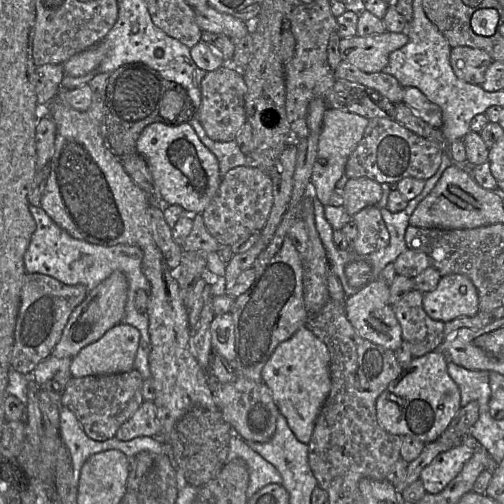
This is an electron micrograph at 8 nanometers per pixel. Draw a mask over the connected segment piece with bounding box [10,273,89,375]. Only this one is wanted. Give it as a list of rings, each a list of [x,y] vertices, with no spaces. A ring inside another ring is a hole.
[[[27,273],[15,324],[11,367],[22,374],[32,375],[36,366],[51,355],[71,313],[88,293],[89,290],[82,284],[67,285],[46,274]]]

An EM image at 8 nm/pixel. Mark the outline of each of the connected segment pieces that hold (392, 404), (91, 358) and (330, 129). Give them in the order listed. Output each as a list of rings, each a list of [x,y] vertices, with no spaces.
[[[433,351],[422,357],[413,358],[411,363],[376,400],[376,415],[379,424],[389,433],[410,436],[424,443],[436,441],[448,428],[460,406],[460,391],[447,371],[448,358],[442,351]]]
[[[126,323],[116,324],[72,358],[71,374],[83,377],[128,372],[134,369],[139,342],[137,328]]]
[[[328,108],[325,111],[318,140],[317,158],[310,179],[316,198],[323,206],[329,204],[331,195],[336,188],[336,183],[345,173],[348,158],[361,141],[368,122],[367,118],[335,108]]]

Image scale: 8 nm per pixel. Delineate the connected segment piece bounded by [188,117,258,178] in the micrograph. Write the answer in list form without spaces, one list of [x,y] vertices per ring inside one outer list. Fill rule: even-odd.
[[[196,117],[192,118],[188,123],[194,128],[202,143],[216,156],[221,178],[229,170],[238,166],[258,167],[256,161],[240,150],[235,140],[230,142],[211,140]]]

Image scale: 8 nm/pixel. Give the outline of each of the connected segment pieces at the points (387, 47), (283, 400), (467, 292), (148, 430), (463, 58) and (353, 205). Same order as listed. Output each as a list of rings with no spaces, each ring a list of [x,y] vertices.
[[[384,32],[365,37],[353,36],[340,40],[340,56],[365,73],[382,72],[390,55],[409,41],[406,32]]]
[[[304,326],[276,347],[263,367],[261,376],[295,437],[300,442],[309,444],[315,422],[331,388],[330,356],[327,346]]]
[[[461,274],[441,277],[437,287],[424,294],[423,308],[433,320],[449,321],[478,314],[478,293],[472,281]]]
[[[144,400],[133,416],[120,426],[115,437],[128,441],[139,436],[157,437],[160,431],[154,400]]]
[[[455,47],[451,50],[450,64],[455,75],[467,83],[480,85],[493,59],[481,49]]]
[[[368,178],[349,179],[344,187],[343,207],[353,217],[366,207],[377,206],[381,198],[381,184]]]

